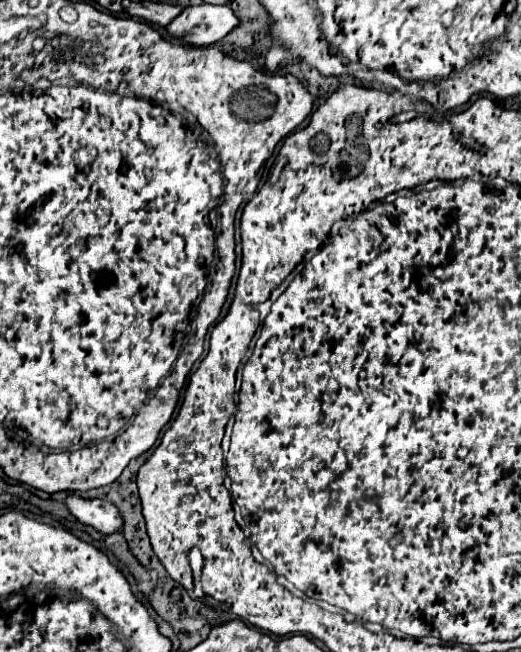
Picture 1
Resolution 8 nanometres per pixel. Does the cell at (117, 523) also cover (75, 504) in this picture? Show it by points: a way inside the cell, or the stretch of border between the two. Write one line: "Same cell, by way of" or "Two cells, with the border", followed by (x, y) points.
Same cell, by way of (98, 513)

